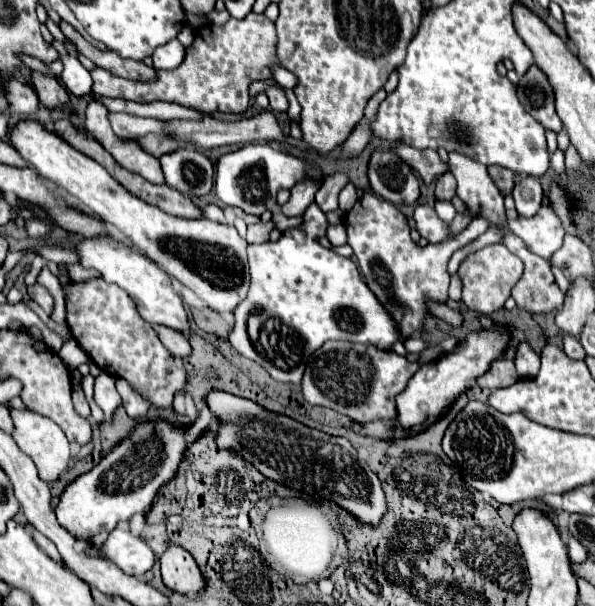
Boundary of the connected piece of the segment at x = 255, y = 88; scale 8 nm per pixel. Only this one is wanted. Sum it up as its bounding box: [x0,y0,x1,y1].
[249,79,280,98]

